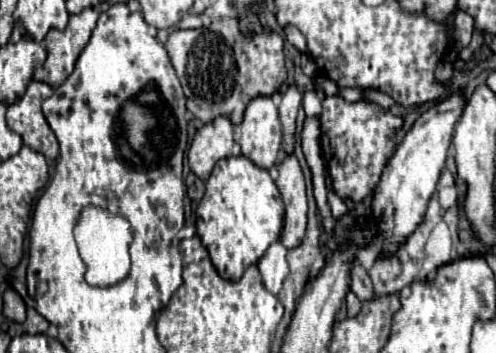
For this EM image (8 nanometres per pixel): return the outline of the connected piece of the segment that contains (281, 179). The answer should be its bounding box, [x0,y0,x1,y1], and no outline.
[275,154,307,248]

